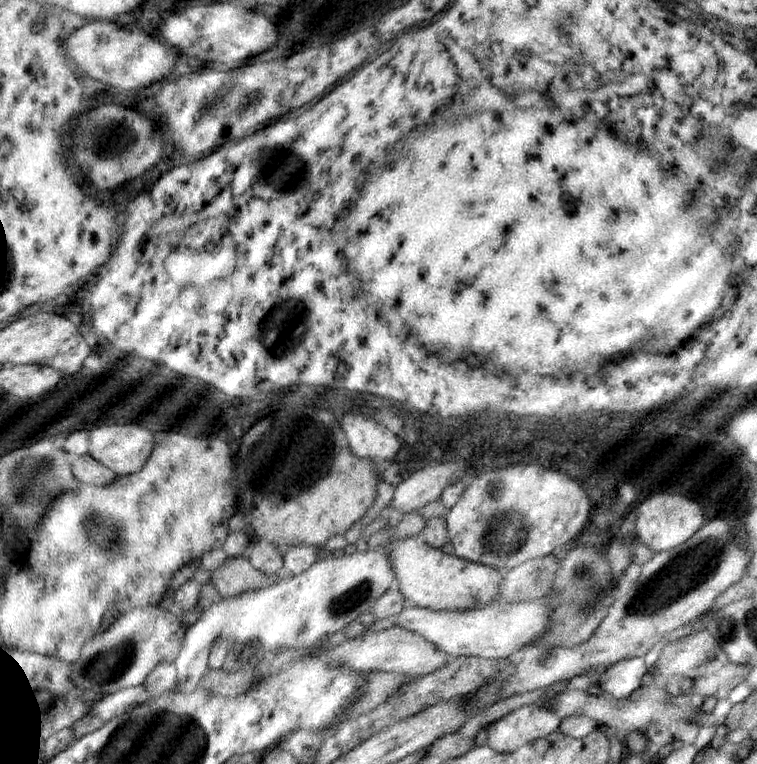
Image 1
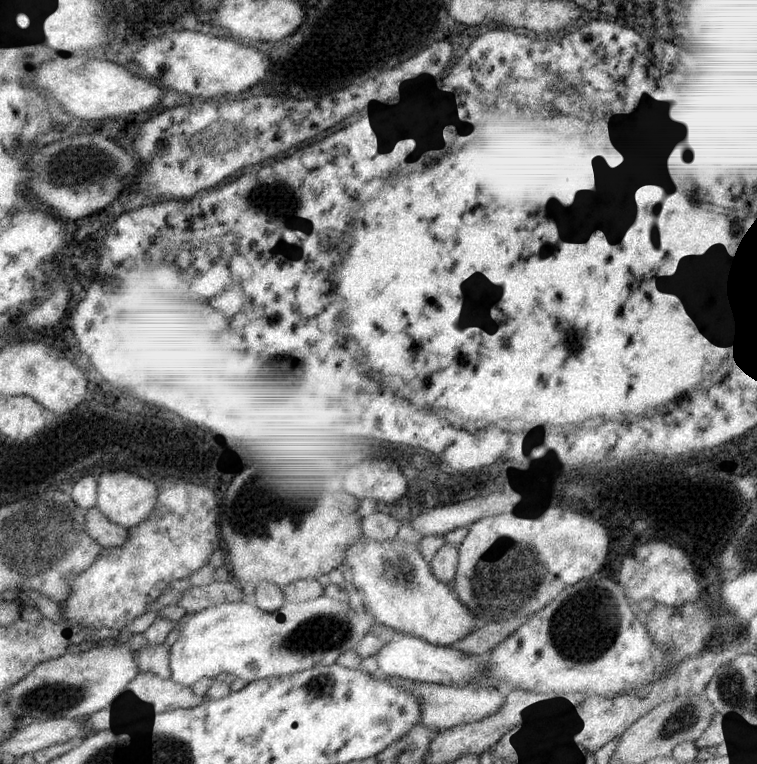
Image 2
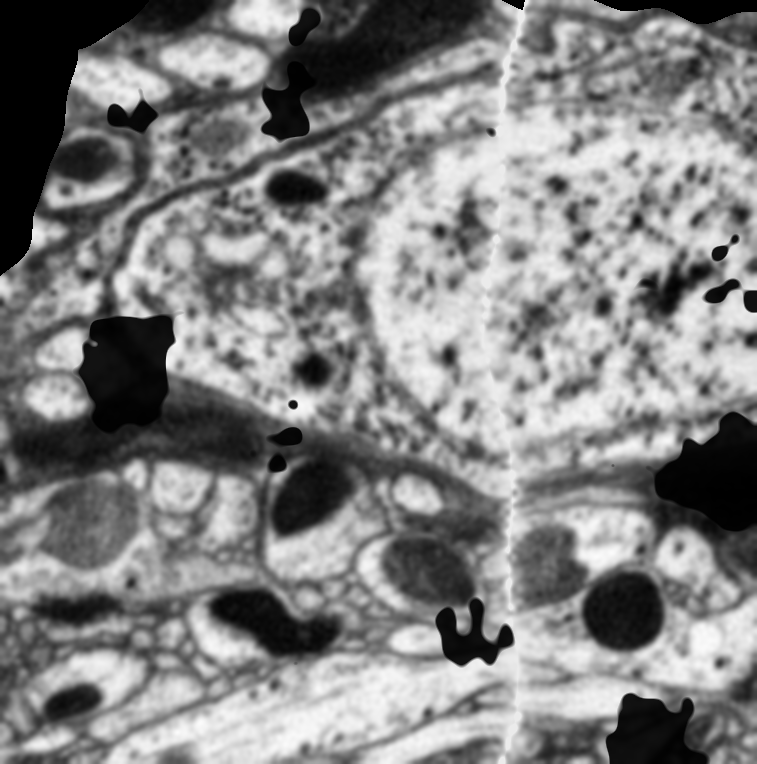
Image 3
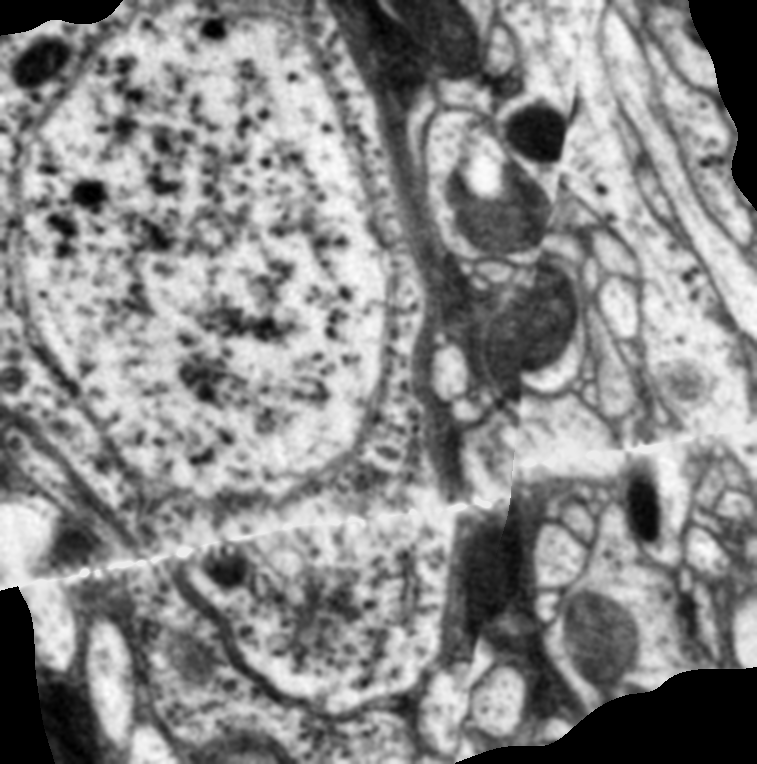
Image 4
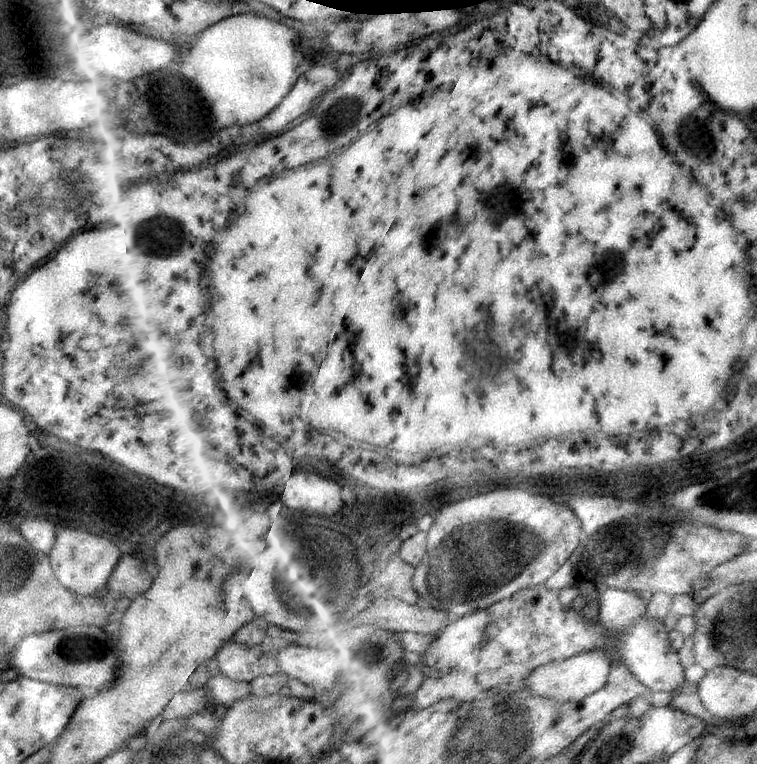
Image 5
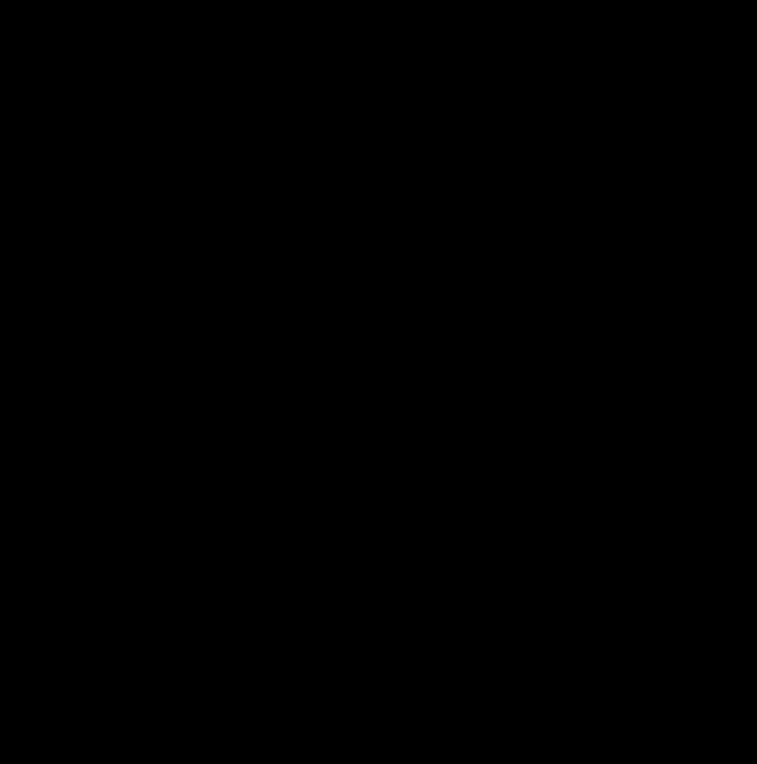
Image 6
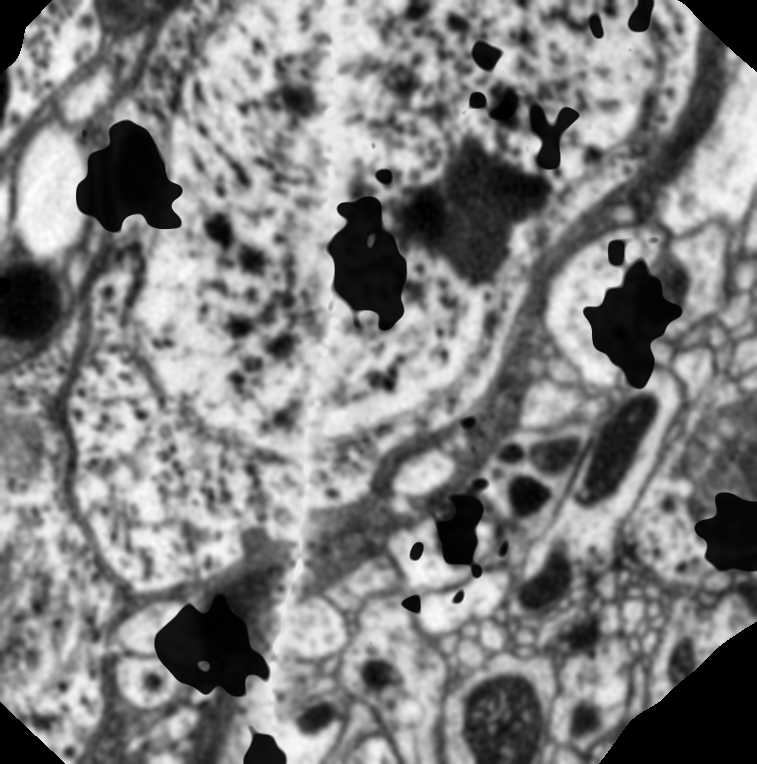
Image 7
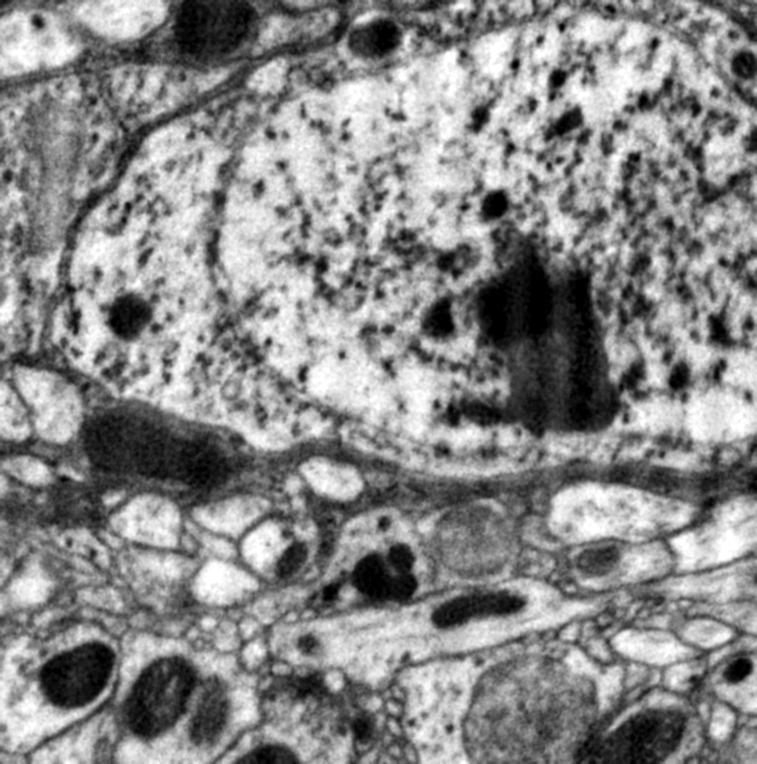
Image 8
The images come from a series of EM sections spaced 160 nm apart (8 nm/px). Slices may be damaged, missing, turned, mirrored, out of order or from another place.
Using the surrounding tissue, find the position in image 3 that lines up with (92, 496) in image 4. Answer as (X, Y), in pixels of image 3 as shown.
(369, 104)

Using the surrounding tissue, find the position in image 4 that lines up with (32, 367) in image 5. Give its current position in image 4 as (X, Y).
(385, 676)

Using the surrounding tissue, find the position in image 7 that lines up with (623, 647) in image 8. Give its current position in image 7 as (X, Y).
(756, 359)

